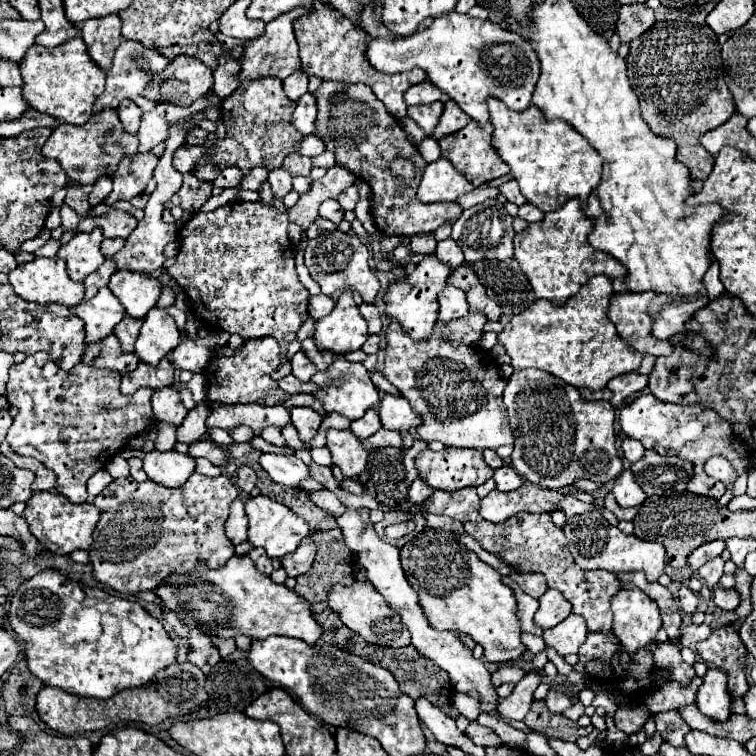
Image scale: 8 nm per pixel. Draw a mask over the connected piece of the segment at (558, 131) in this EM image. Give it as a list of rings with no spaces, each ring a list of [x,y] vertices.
[[[488,97],[488,109],[490,123],[494,127],[492,147],[496,149],[500,159],[510,165],[522,195],[532,205],[548,213],[550,191],[556,191],[560,205],[572,197],[578,197],[588,217],[594,219],[602,213],[598,201],[590,197],[594,187],[600,183],[602,159],[596,149],[592,149],[584,141],[584,137],[580,137],[580,133],[572,131],[572,127],[564,121],[546,121],[544,113],[536,105],[530,105],[524,111],[512,111],[500,99]]]

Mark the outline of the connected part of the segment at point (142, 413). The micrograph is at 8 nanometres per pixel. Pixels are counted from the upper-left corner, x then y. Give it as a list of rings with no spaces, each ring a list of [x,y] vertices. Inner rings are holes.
[[[48,353],[28,355],[22,363],[10,367],[6,399],[18,409],[6,443],[20,455],[34,457],[56,473],[56,491],[70,501],[84,503],[86,481],[122,451],[128,439],[140,435],[156,423],[150,397],[154,389],[138,389],[134,395],[120,393],[122,375],[112,369],[96,369],[76,365],[72,371],[62,371]]]

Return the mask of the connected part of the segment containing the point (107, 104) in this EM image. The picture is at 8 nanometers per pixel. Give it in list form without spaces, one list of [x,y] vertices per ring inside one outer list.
[[[122,41],[120,47],[116,49],[112,67],[106,71],[106,89],[104,93],[96,99],[94,103],[94,113],[100,113],[102,109],[118,109],[120,103],[124,99],[134,101],[142,111],[150,111],[152,107],[156,107],[156,103],[150,103],[148,99],[144,99],[140,93],[146,85],[142,85],[142,73],[158,73],[160,69],[164,69],[168,65],[168,59],[158,55],[156,51],[144,49],[144,45],[138,45],[138,41]]]

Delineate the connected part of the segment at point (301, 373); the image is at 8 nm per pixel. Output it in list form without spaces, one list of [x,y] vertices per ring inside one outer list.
[[[298,351],[298,353],[292,357],[292,375],[298,377],[300,381],[308,381],[316,371],[318,371],[316,365],[304,355],[304,351]]]

